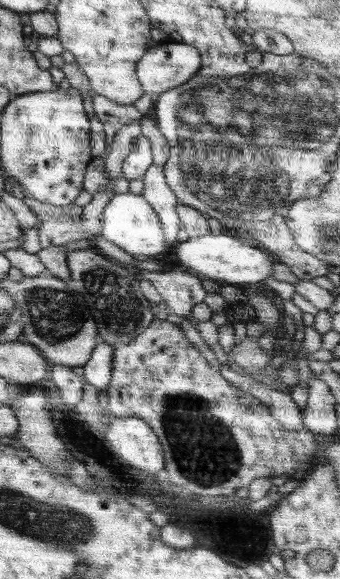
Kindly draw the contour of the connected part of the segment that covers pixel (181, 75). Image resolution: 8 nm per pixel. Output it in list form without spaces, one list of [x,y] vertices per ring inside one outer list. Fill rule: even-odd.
[[[170,40],[161,43],[160,47],[147,50],[136,63],[135,75],[140,81],[144,93],[151,94],[155,99],[160,93],[188,82],[200,70],[200,67],[201,56],[195,47],[184,42],[178,43]]]

